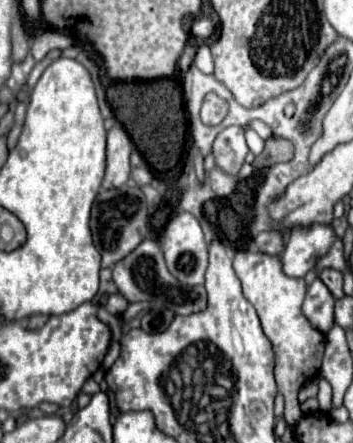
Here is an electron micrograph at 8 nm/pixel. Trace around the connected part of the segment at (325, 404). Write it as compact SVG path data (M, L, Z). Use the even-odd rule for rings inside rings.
M319 375L319 395L317 395L317 399L319 399L321 411L327 413L331 409L331 385L323 375Z

